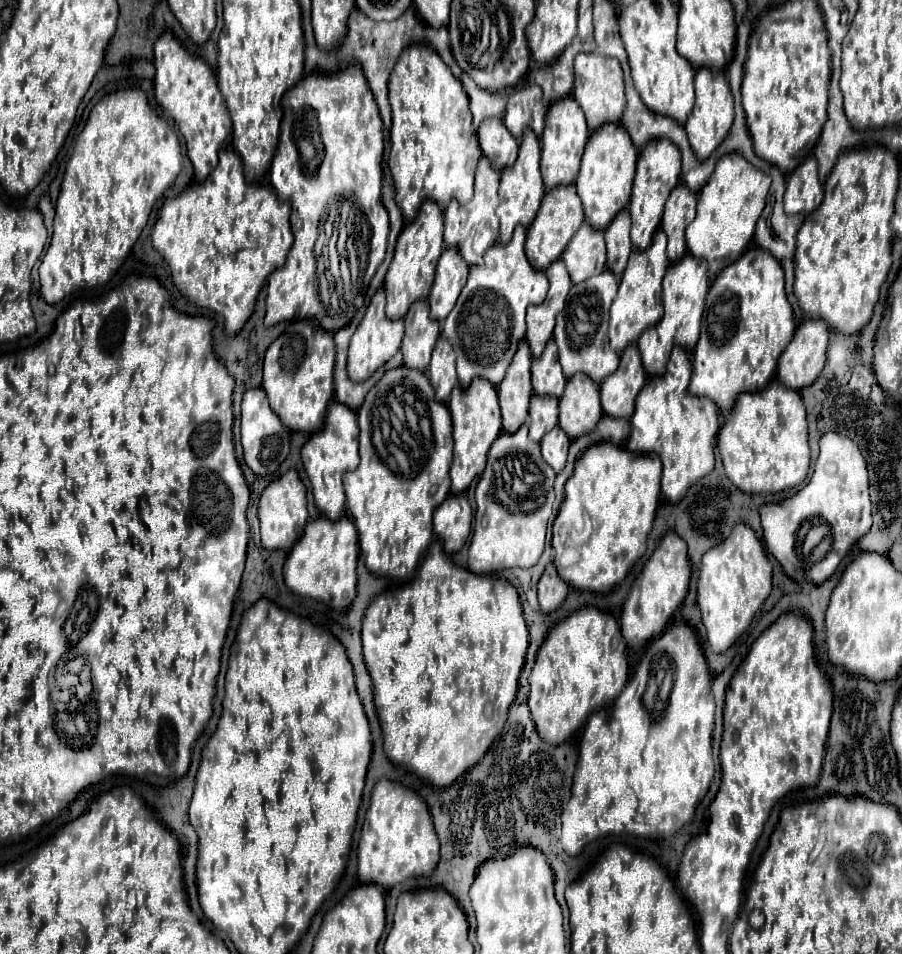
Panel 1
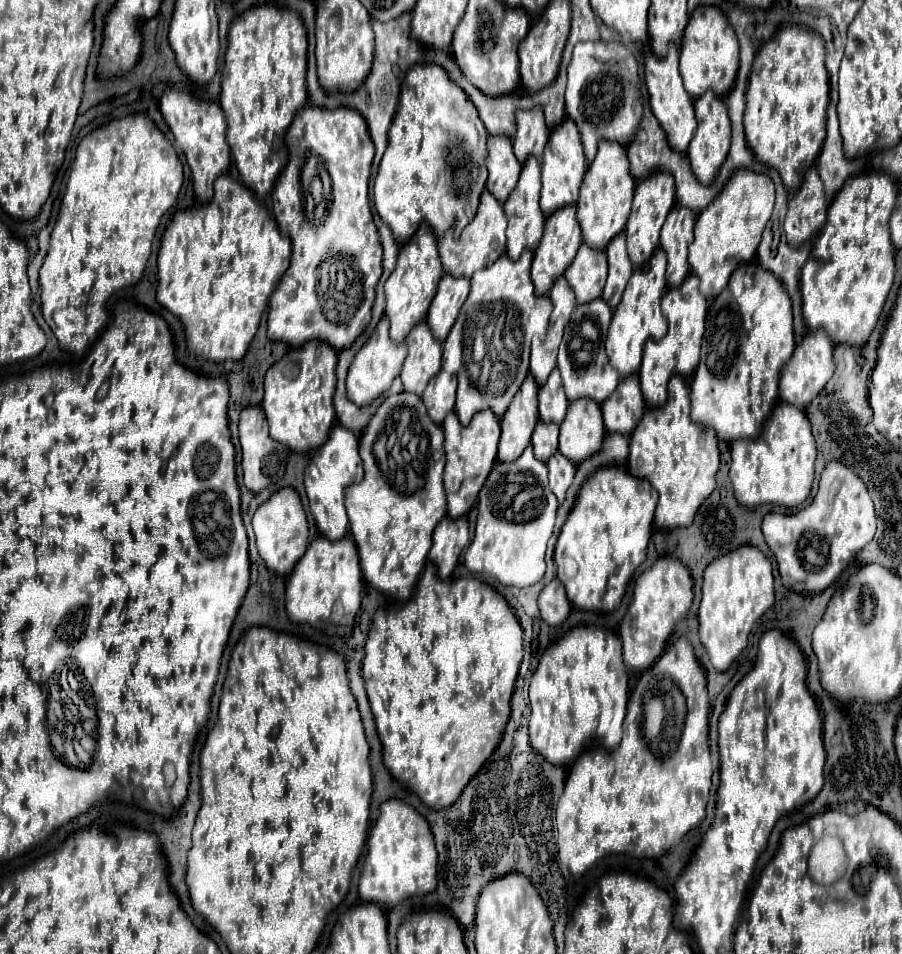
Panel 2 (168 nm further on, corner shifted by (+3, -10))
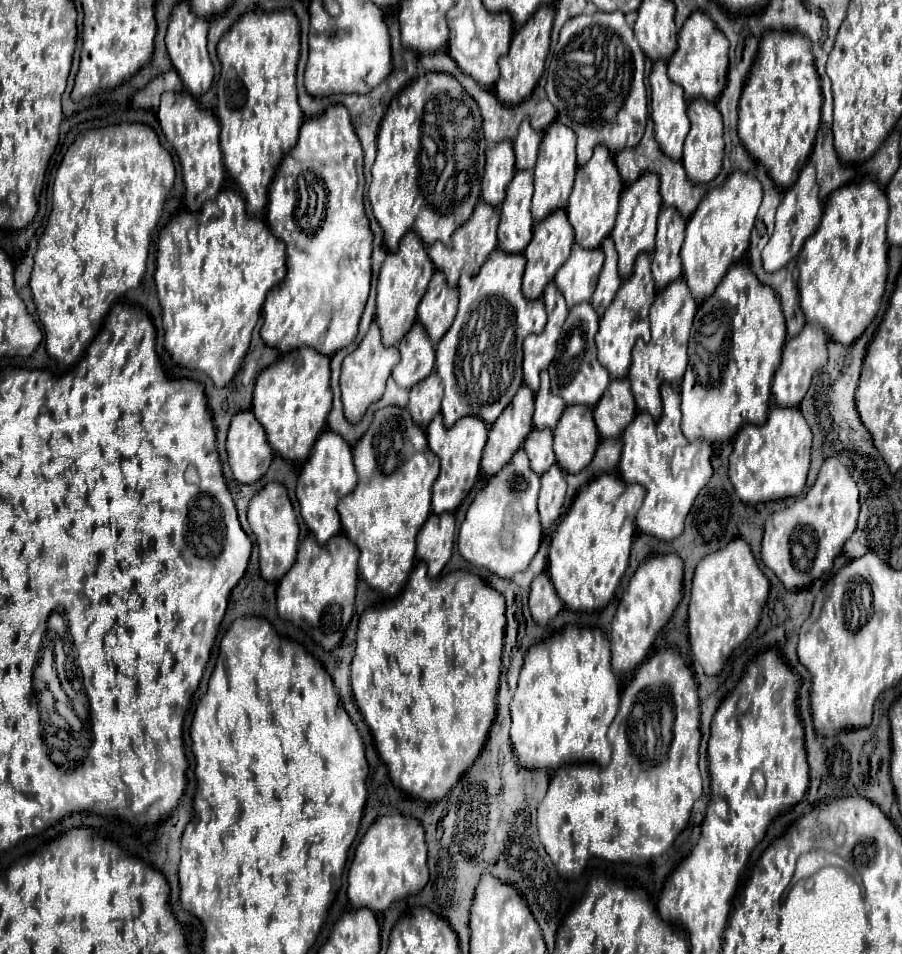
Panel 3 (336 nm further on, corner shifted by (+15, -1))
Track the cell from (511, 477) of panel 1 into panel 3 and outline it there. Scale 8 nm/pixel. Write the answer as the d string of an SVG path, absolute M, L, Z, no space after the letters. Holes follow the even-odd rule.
M518 450L508 466L504 466L496 476L486 480L484 488L470 504L466 518L460 526L460 554L470 564L488 568L500 578L512 578L514 574L524 572L542 542L536 508L538 490L540 478L530 470L526 452Z

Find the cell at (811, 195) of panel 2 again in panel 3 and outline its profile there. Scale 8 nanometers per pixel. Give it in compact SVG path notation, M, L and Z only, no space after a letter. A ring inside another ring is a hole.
M808 162L800 172L798 182L784 194L784 198L778 206L774 234L762 250L762 260L764 260L766 272L776 272L782 266L786 266L792 258L796 258L800 248L804 246L804 240L818 228L820 216L822 216L822 202L820 202L818 194L820 194L820 186L816 182L816 170L814 170L814 164Z

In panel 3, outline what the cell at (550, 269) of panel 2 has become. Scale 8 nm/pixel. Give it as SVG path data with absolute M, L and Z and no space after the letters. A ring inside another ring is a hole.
M556 210L552 212L546 220L538 222L534 226L534 236L530 240L530 244L526 246L524 250L524 256L526 256L526 272L524 272L524 284L522 284L522 292L528 300L538 300L546 288L548 282L552 282L556 270L568 260L570 256L570 250L572 250L572 244L574 244L574 230L568 222L568 216L566 216L566 210Z

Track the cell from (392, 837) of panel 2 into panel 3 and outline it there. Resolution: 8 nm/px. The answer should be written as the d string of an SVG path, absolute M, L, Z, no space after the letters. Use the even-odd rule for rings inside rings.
M396 810L380 816L356 846L354 860L348 870L348 898L354 908L370 908L372 912L386 912L404 896L418 894L428 882L426 842L422 824L406 818Z

